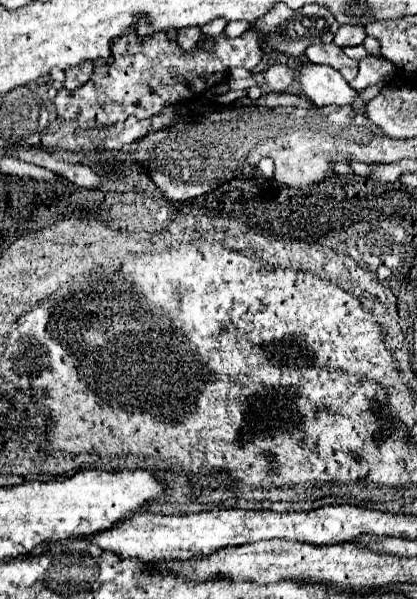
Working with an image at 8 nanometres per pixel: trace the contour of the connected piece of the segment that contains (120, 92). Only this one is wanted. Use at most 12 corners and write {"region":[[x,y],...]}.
{"region":[[252,29],[182,51],[124,35],[86,85],[58,91],[60,119],[148,119],[262,59]]}

